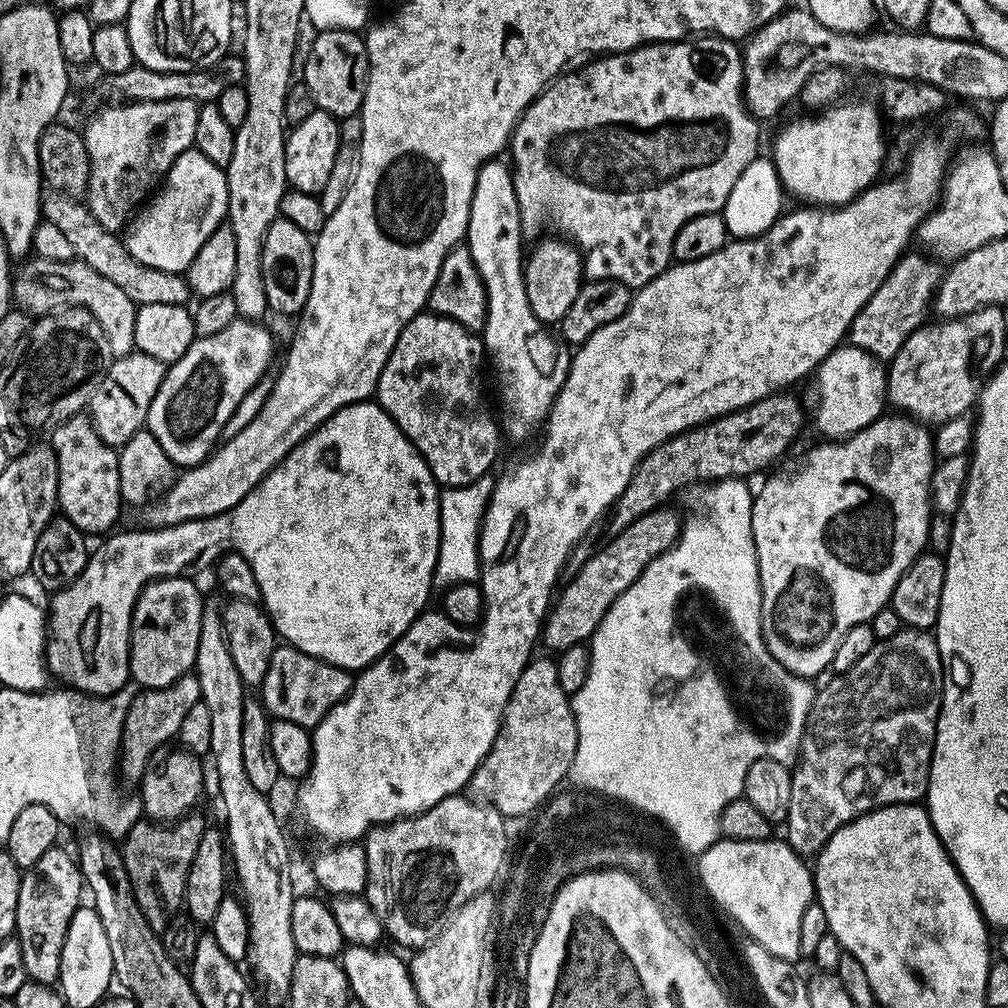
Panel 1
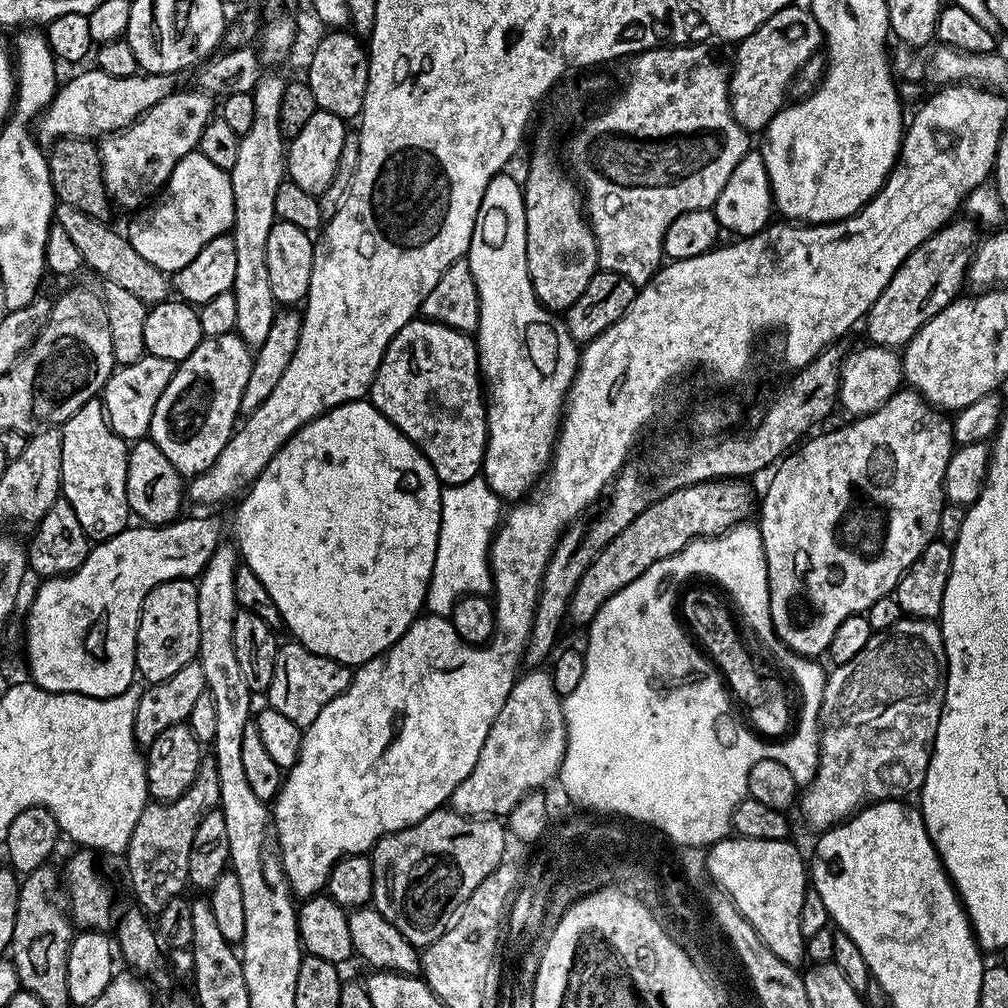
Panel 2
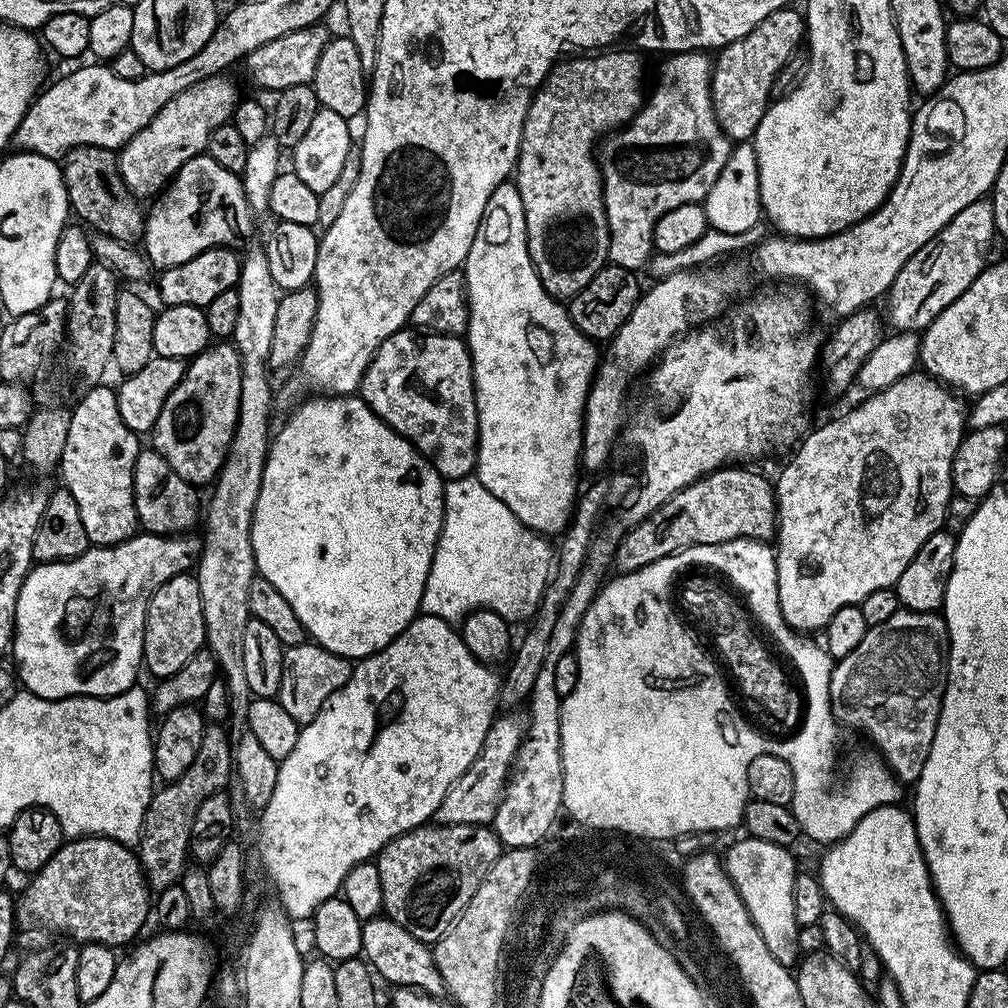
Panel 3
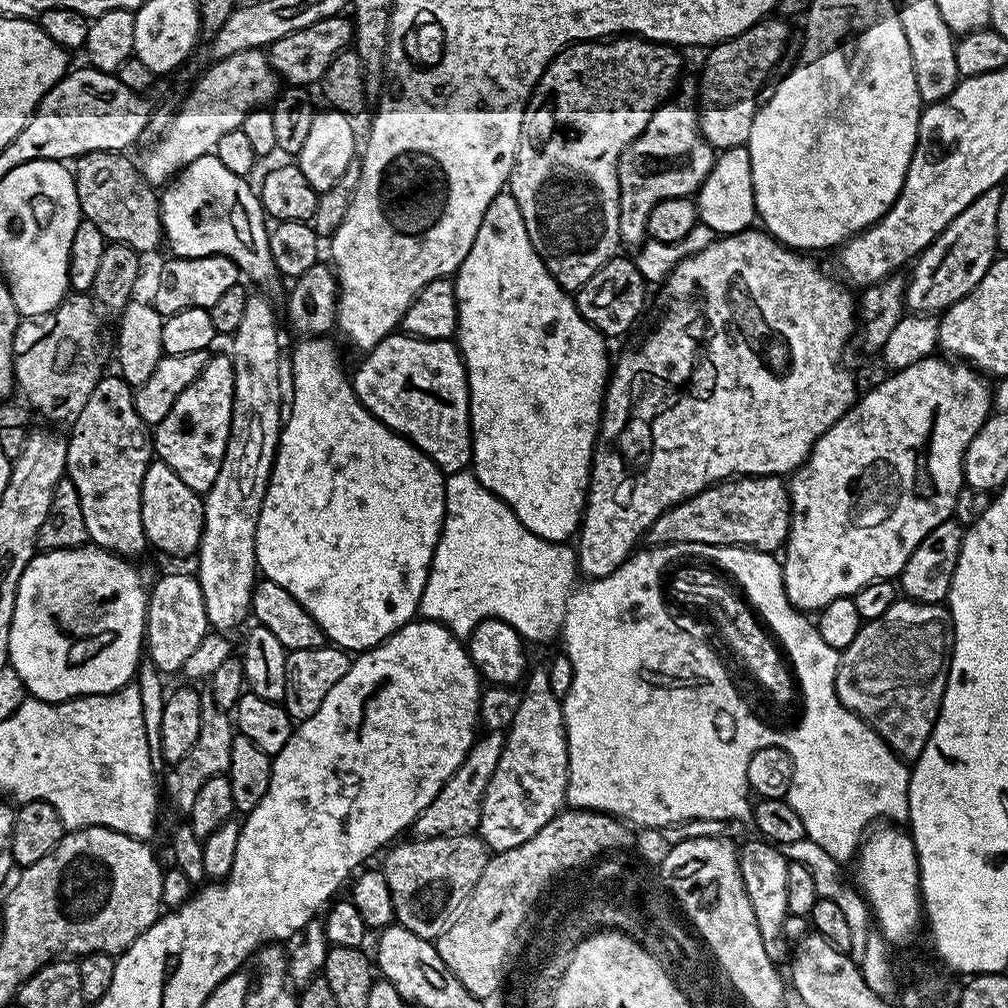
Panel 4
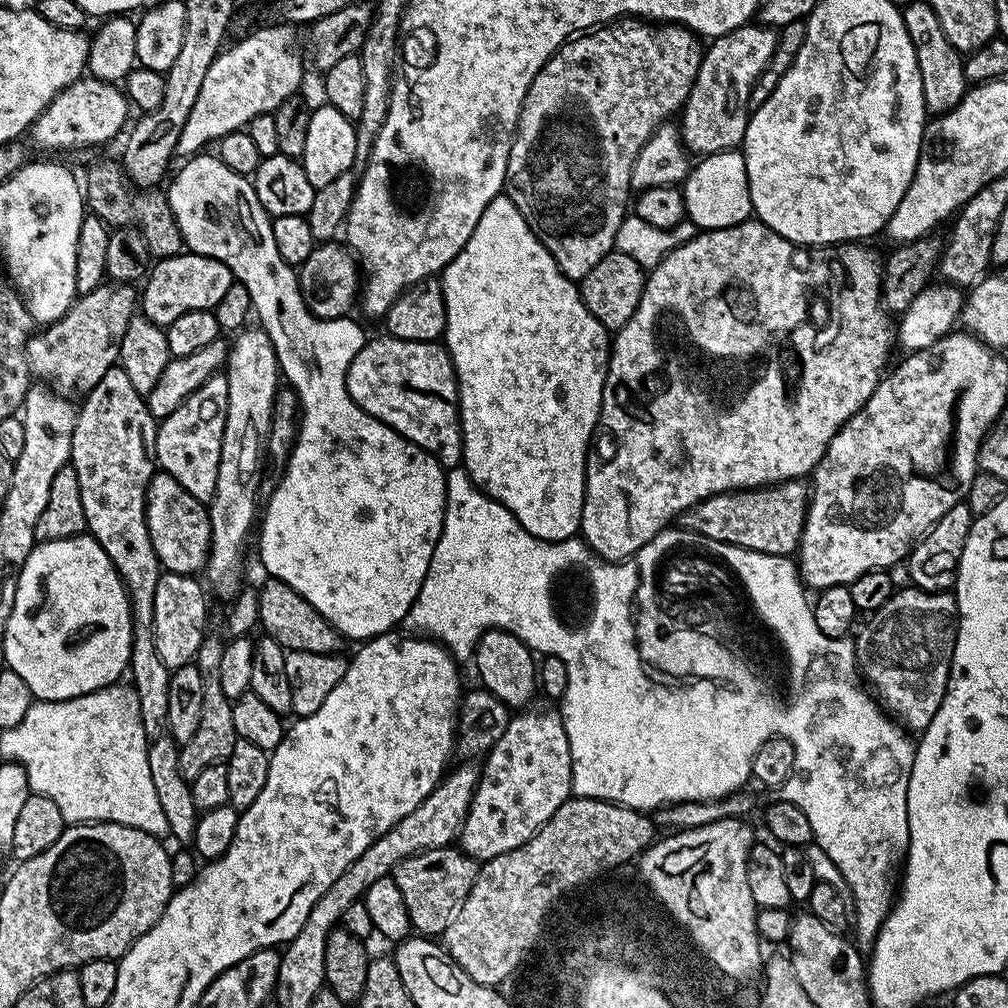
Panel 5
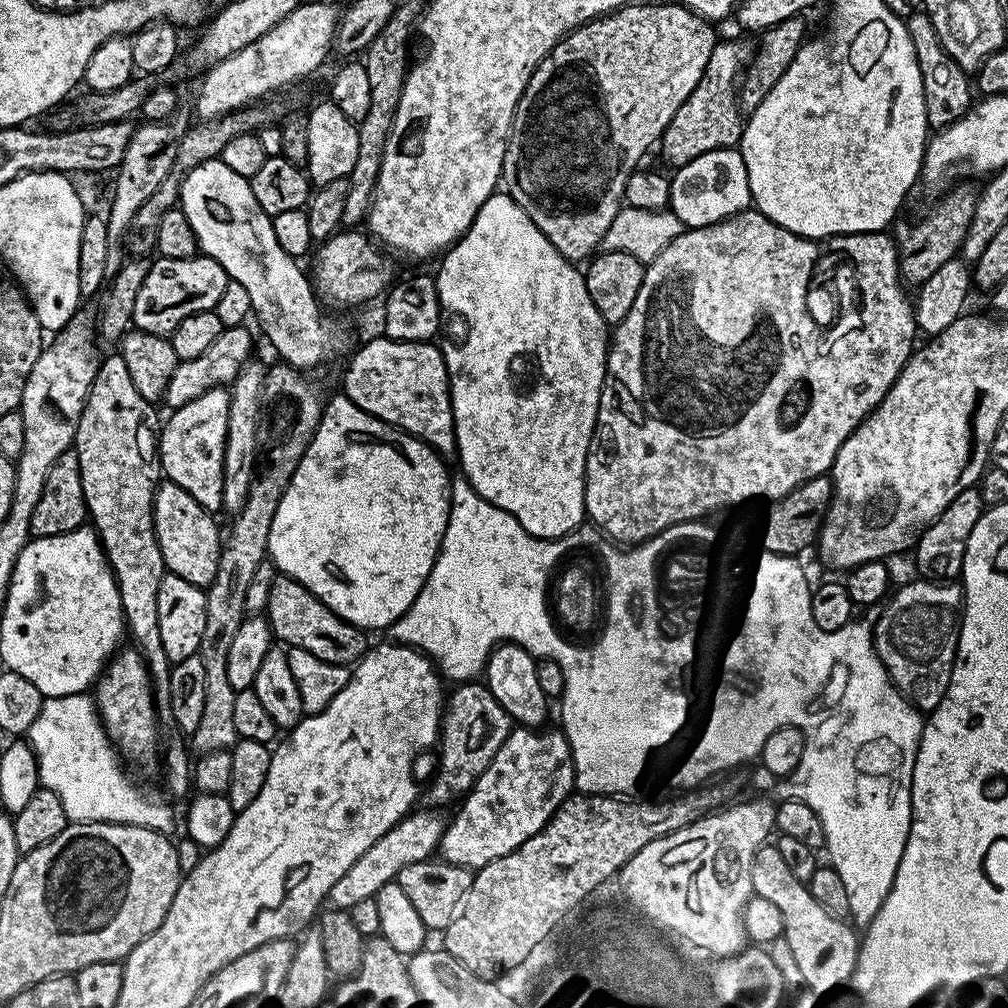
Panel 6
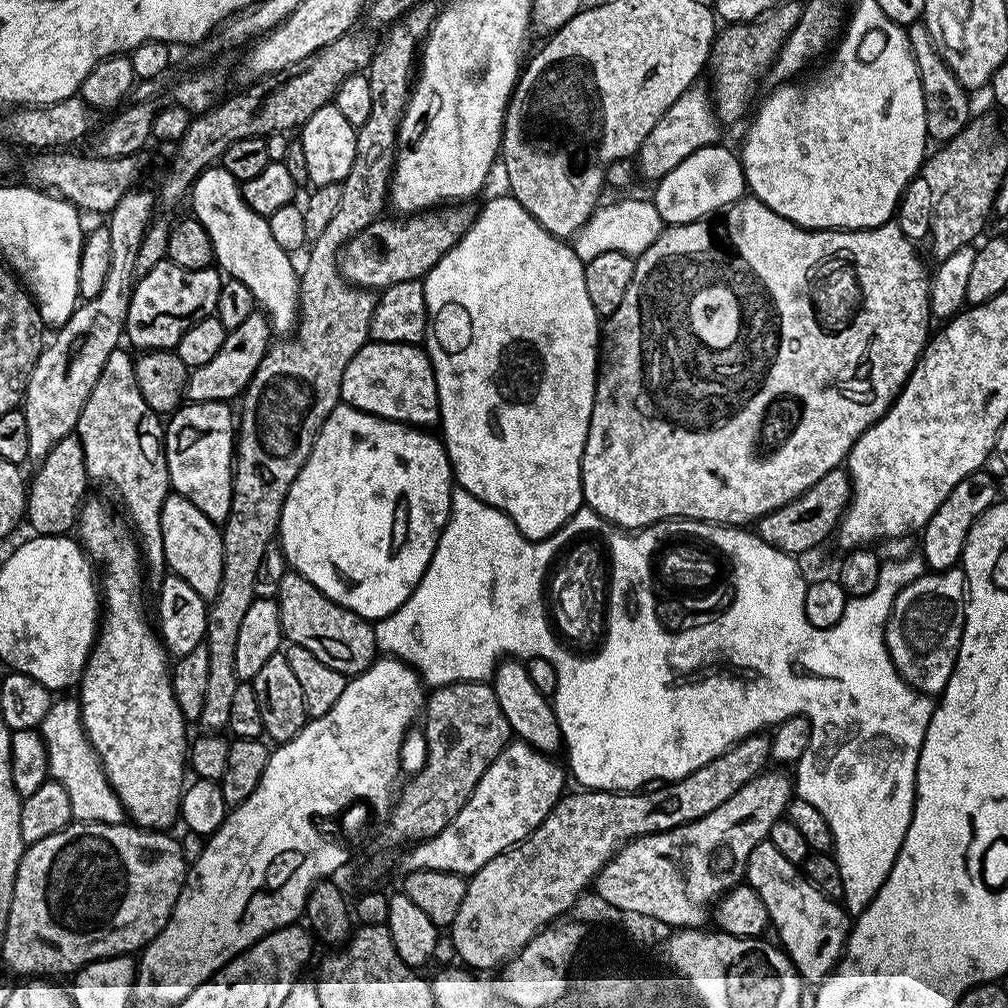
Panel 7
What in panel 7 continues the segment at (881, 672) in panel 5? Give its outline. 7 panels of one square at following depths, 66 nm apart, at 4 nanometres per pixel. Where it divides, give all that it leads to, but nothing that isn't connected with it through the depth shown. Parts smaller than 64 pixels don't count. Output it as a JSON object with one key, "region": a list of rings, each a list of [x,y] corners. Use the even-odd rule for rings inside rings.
{"region":[[[963,567],[919,576],[898,594],[884,627],[884,641],[898,674],[921,694],[939,694],[956,665],[964,633],[966,581]]]}

